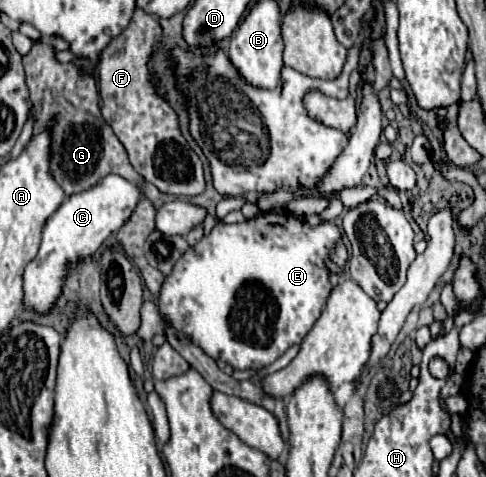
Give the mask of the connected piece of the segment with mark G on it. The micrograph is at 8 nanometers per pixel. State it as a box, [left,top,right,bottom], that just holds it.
[22,43,144,197]

